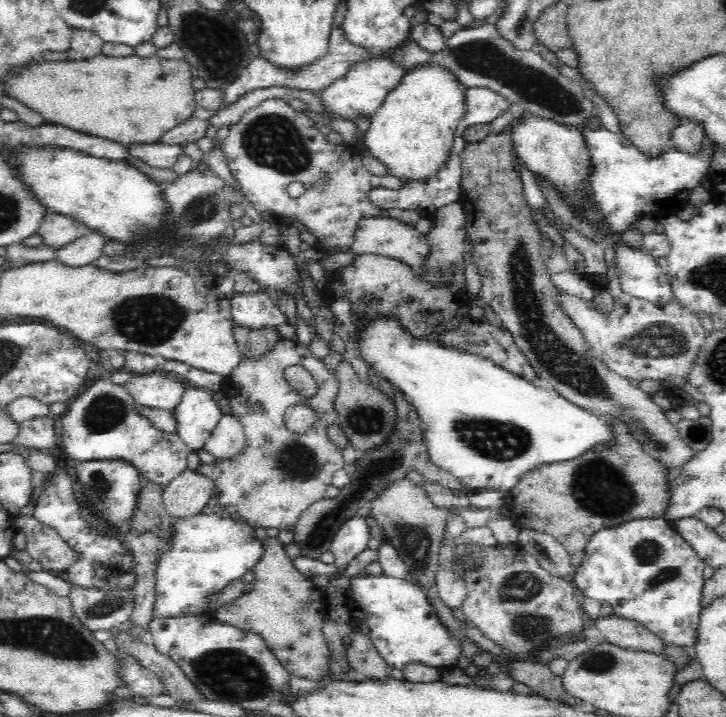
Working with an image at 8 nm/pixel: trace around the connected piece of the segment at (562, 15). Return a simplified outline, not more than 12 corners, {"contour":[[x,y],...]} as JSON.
{"contour":[[550,3],[533,25],[538,43],[554,54],[572,48],[568,5]]}

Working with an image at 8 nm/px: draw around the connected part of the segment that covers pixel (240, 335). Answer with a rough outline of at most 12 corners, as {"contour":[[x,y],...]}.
{"contour":[[233,321],[231,331],[242,358],[262,354],[280,340],[275,326],[246,328]]}

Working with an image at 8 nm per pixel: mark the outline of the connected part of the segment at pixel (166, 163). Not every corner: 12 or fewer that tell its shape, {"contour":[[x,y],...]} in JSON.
{"contour":[[131,144],[130,155],[147,168],[171,168],[179,144]]}

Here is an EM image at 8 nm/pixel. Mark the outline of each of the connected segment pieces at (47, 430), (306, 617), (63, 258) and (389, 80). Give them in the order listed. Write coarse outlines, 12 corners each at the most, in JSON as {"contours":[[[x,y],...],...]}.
{"contours":[[[54,417],[19,424],[14,446],[44,450],[54,446]],[[278,538],[252,590],[217,606],[290,675],[328,677],[326,614]],[[91,229],[57,249],[58,261],[86,266],[102,254],[108,238]],[[389,56],[354,62],[320,94],[346,119],[372,116],[406,70]]]}

